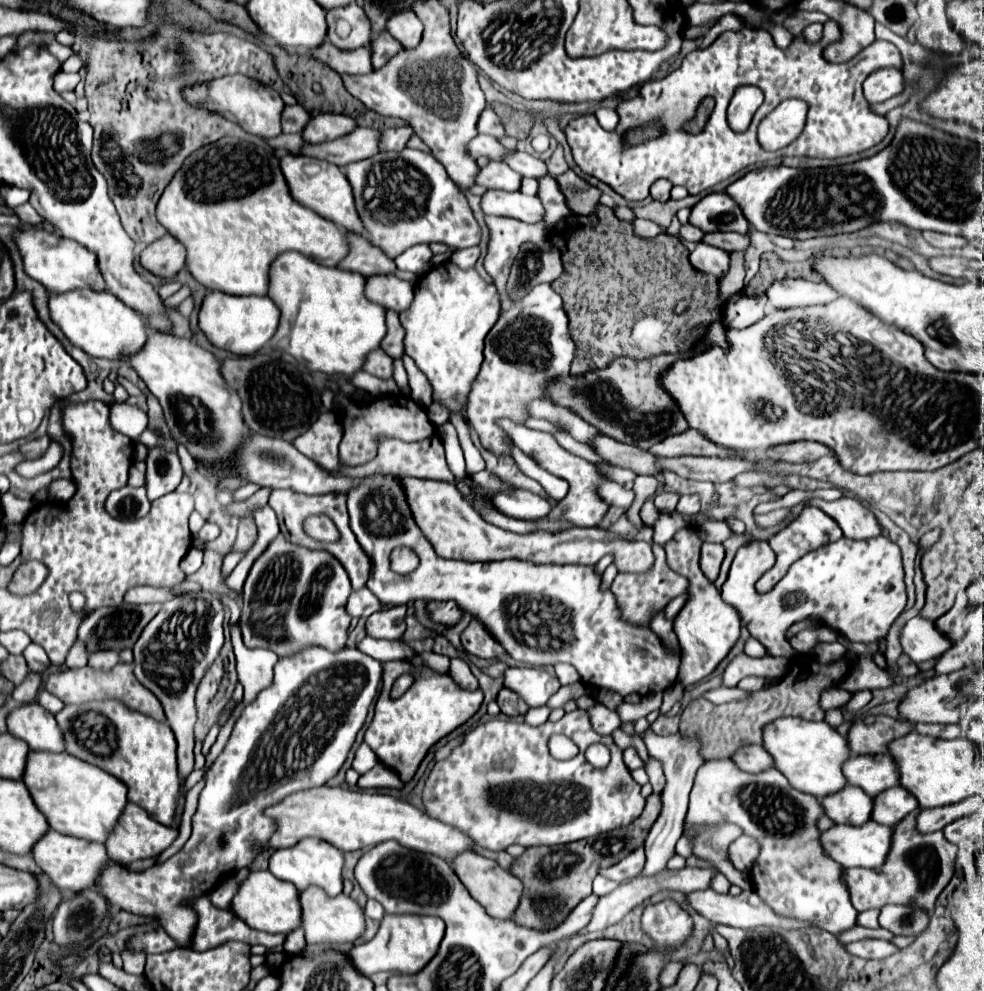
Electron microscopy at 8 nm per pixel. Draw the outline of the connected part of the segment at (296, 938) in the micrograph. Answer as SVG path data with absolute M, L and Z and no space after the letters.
M296 928L294 932L290 932L290 936L286 936L286 942L290 942L290 954L302 952L302 948L306 946L304 930L302 930L302 928Z

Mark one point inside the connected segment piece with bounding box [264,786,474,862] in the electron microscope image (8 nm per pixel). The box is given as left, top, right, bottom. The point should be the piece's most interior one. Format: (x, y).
(349, 820)

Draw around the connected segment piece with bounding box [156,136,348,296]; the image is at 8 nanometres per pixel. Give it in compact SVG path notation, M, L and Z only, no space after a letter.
M224 136L218 142L192 152L160 196L156 220L168 230L168 234L184 244L186 268L202 286L234 296L264 296L268 288L268 268L274 256L282 252L296 250L322 266L338 266L338 262L348 254L344 232L334 222L318 216L306 206L300 206L290 196L274 150L260 138L248 142Z

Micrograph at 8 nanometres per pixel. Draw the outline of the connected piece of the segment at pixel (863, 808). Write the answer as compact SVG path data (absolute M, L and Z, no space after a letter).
M846 786L840 792L824 796L820 804L834 824L860 826L870 820L874 800L862 788Z

